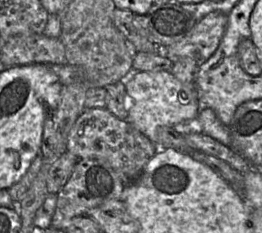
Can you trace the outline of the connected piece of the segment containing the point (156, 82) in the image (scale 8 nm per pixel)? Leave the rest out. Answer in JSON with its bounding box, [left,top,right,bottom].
[125,71,199,144]

